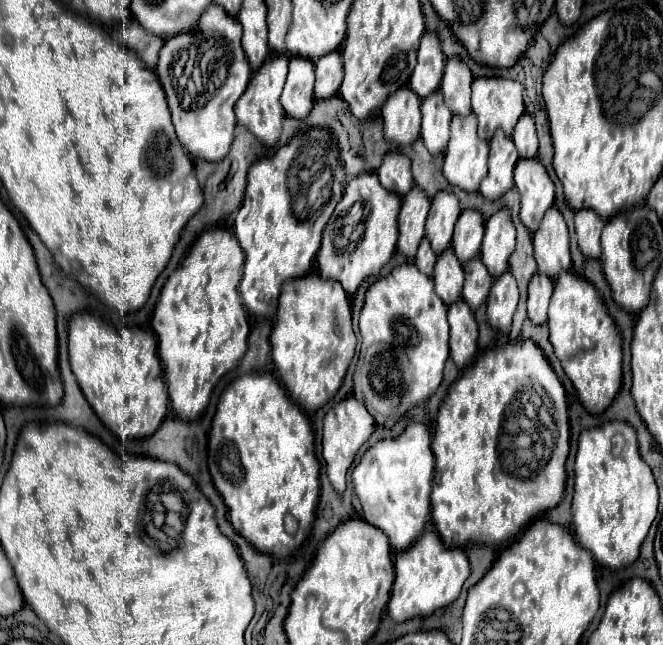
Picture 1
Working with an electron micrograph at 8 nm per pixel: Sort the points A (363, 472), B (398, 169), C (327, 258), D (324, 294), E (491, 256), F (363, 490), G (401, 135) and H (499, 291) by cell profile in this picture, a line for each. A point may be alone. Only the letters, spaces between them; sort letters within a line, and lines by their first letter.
A F
B
C
D
E
G
H

